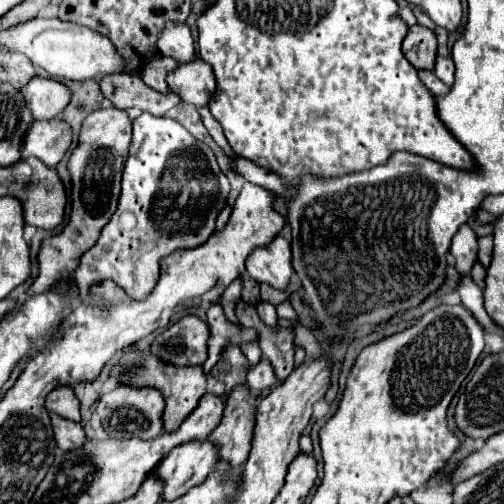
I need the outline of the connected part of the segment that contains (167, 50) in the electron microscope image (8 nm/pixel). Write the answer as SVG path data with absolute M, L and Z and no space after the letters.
M168 23L160 35L158 49L162 55L176 59L180 65L194 59L194 39L186 23Z

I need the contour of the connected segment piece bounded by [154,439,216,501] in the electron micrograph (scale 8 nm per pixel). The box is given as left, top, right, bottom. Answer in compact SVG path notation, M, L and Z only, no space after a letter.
M192 439L192 443L184 443L184 447L174 447L154 471L166 483L162 499L178 499L190 487L202 483L214 465L216 451L212 451L210 439L204 439L204 443Z

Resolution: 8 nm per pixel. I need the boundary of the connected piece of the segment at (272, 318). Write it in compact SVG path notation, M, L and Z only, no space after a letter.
M260 302L256 306L260 319L269 327L277 327L277 313L274 305L268 302Z

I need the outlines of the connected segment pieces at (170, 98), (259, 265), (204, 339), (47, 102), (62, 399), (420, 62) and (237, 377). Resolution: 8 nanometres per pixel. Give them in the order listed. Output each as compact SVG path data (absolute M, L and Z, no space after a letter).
M130 73L102 77L100 89L104 97L112 101L114 107L118 109L138 107L152 115L164 115L168 109L180 103L180 97L176 93L170 91L168 95L164 95L148 87L138 75L130 75Z
M278 235L268 247L254 249L248 257L248 275L258 283L268 283L278 291L286 291L290 279L296 275L292 269L290 243Z
M186 315L160 333L152 343L152 353L172 365L202 365L208 355L208 325L194 315Z
M34 77L22 95L34 115L34 119L54 119L58 117L72 99L72 89L56 79Z
M56 387L52 395L46 397L46 411L56 413L64 419L70 419L74 423L80 423L80 409L78 399L72 391L72 387Z
M414 25L410 27L402 43L402 51L416 69L434 69L434 61L438 55L438 39L432 29Z
M228 347L228 351L224 351L220 357L220 363L216 363L212 369L212 375L226 383L226 391L232 391L234 385L246 381L248 367L248 359L242 355L240 347Z

